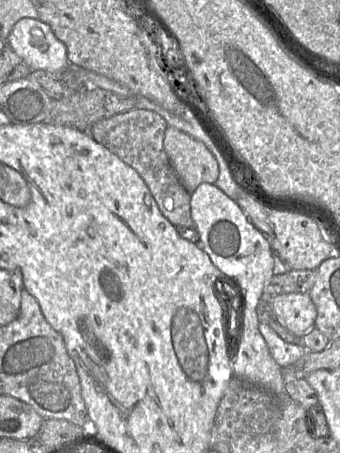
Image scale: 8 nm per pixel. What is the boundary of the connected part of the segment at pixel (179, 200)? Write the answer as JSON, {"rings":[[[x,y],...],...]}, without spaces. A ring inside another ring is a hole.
{"rings":[[[132,109],[95,123],[90,136],[132,167],[149,188],[162,215],[174,226],[192,227],[190,196],[181,185],[164,150],[163,139],[167,122],[159,114],[144,109]]]}

